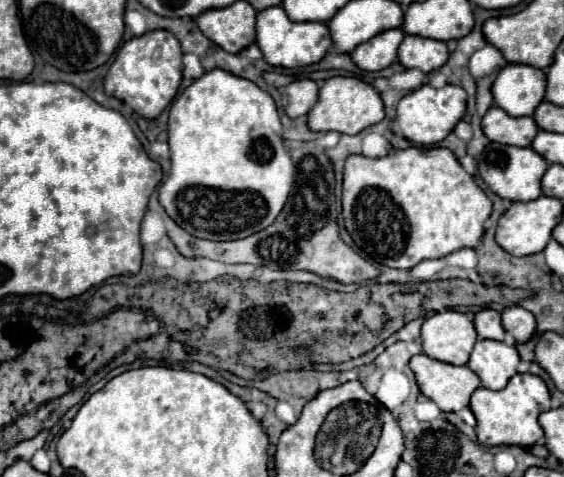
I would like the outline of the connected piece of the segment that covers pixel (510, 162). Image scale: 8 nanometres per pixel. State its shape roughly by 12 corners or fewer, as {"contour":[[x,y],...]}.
{"contour":[[491,142],[479,174],[501,198],[541,196],[547,162],[533,148]]}

